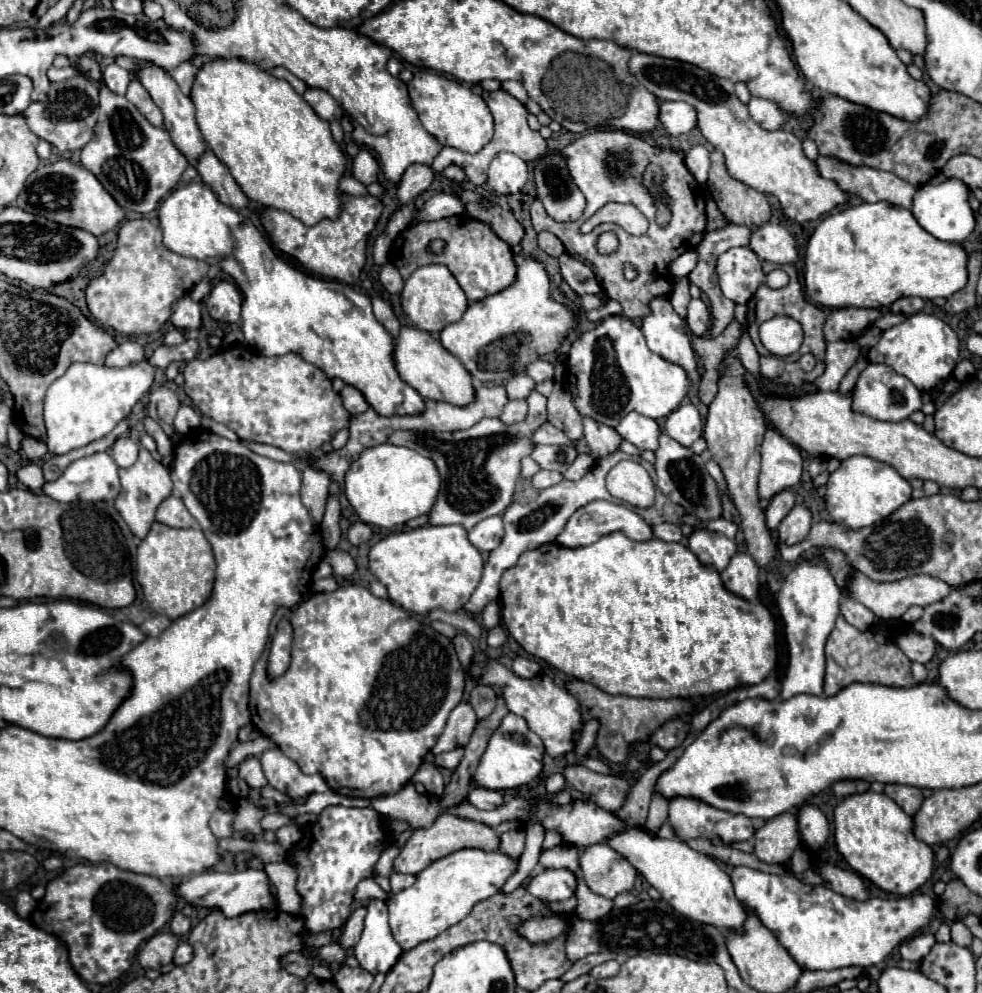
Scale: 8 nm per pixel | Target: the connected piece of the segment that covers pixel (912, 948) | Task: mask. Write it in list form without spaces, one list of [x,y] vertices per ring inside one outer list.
[[[920,933],[910,937],[908,941],[904,941],[900,945],[900,955],[902,959],[910,959],[910,961],[920,961],[926,957],[926,953],[932,949],[934,945],[934,935],[932,933]]]

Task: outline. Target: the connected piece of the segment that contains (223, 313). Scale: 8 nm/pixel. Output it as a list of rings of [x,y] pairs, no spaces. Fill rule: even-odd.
[[[220,281],[214,285],[206,299],[206,309],[212,319],[236,323],[240,321],[240,307],[242,307],[242,295],[238,287],[230,281]]]

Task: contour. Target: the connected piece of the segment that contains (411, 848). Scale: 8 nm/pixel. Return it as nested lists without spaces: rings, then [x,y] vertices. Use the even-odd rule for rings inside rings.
[[[442,813],[432,827],[428,829],[416,829],[414,835],[406,841],[406,845],[402,847],[400,855],[394,859],[394,871],[398,873],[410,873],[410,875],[418,875],[422,869],[426,869],[430,863],[434,863],[440,857],[446,857],[458,849],[466,849],[466,847],[474,847],[474,849],[482,849],[482,851],[498,851],[500,847],[500,837],[496,835],[496,831],[484,823],[476,823],[476,821],[466,821],[448,813]]]

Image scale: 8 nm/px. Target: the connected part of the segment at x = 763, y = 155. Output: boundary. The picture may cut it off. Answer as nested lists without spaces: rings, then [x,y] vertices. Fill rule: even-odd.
[[[632,53],[628,67],[632,77],[650,89],[650,93],[654,93],[658,99],[684,101],[692,105],[698,113],[698,129],[702,131],[704,139],[724,153],[728,175],[756,191],[776,195],[790,219],[798,223],[814,221],[850,199],[850,193],[838,189],[836,181],[824,179],[818,173],[816,163],[804,155],[802,143],[794,133],[784,129],[766,131],[754,123],[746,105],[740,103],[734,95],[732,81],[710,75],[708,71],[688,63],[646,53]]]

